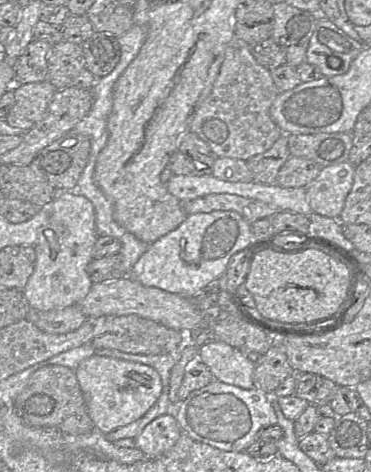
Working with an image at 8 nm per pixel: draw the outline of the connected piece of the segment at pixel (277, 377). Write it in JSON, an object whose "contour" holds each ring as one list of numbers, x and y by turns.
{"contour":[[275,343,255,362,254,387,273,393,285,378,294,373,283,347]]}

